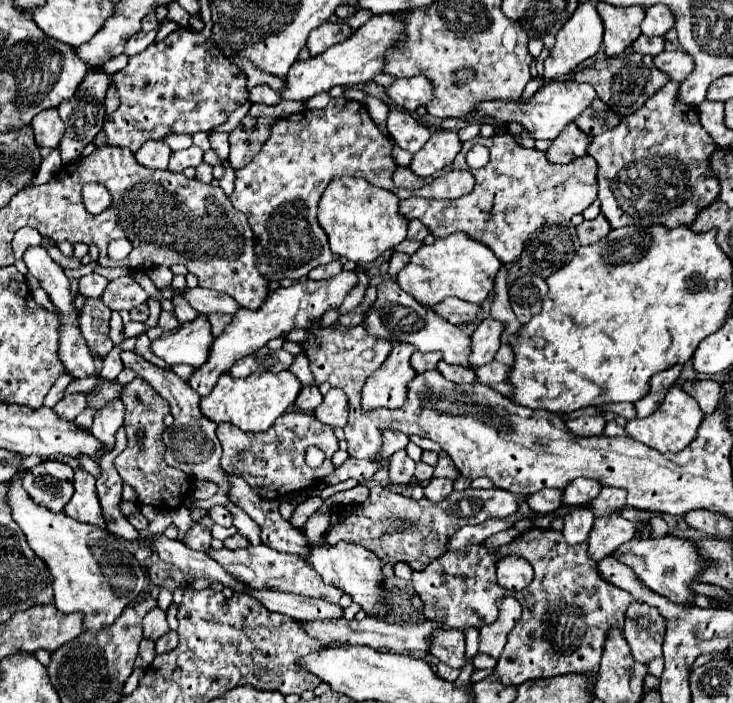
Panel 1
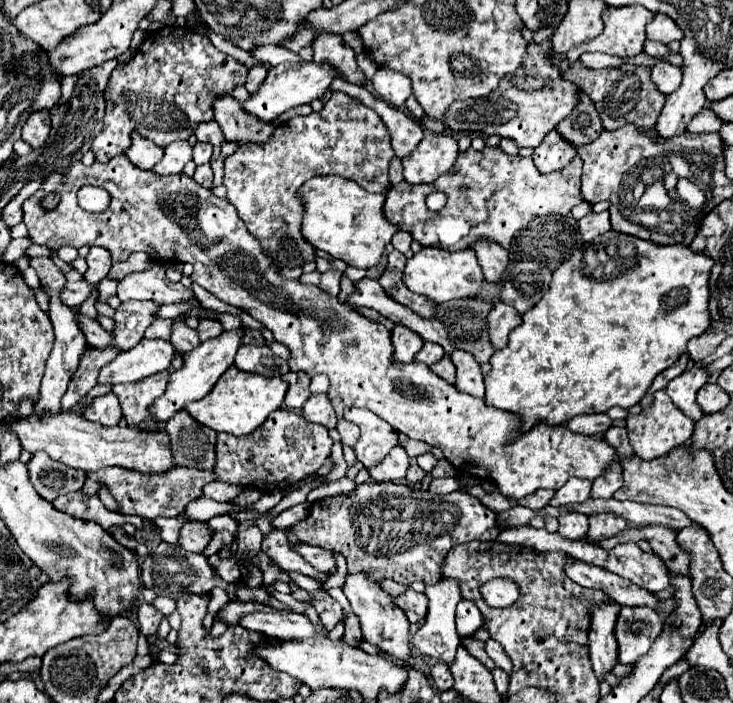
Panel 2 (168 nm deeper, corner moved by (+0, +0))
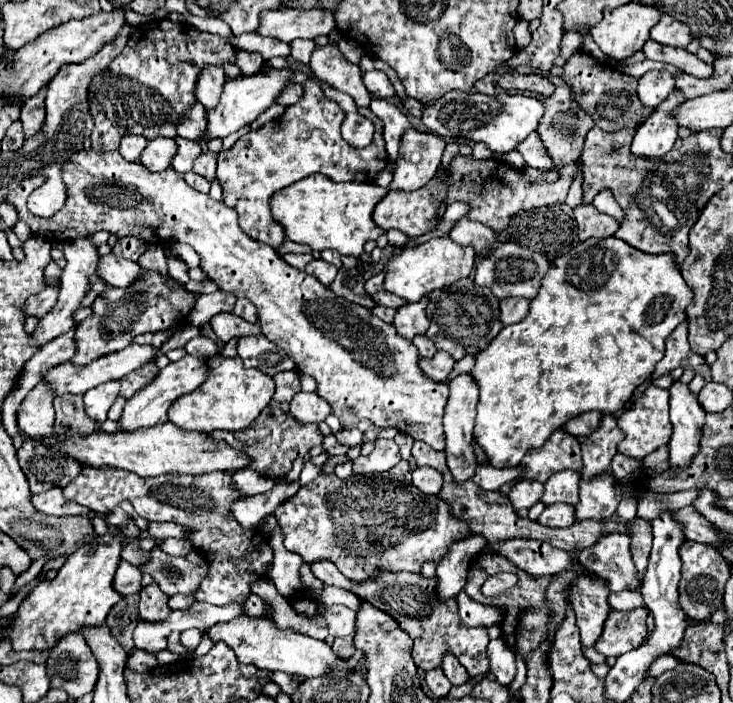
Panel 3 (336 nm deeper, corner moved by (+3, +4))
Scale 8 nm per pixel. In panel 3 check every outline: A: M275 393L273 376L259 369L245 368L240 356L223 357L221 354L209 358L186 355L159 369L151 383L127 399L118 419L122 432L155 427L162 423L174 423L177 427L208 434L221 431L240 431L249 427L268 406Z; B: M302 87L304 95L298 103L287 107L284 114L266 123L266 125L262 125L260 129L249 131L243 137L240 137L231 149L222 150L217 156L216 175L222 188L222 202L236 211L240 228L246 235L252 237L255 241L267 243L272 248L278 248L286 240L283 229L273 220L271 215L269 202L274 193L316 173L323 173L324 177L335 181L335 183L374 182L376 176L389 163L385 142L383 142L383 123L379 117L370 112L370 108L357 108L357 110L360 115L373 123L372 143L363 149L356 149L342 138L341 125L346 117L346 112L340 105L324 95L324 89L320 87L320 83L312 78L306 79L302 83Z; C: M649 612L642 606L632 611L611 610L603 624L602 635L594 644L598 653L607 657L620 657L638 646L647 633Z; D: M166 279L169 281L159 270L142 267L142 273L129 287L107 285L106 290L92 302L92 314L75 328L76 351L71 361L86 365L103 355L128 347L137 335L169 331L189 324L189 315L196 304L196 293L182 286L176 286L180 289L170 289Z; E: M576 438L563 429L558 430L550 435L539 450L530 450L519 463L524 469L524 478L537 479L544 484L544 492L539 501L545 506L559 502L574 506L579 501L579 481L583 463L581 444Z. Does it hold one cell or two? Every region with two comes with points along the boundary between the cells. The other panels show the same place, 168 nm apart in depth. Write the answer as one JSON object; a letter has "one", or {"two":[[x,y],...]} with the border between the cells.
{"A":{"two":[[207,358],[201,383],[194,390],[182,394],[167,409],[168,421]]},"B":"one","C":"one","D":"one","E":{"two":[[580,472],[564,469],[552,474],[545,483]]}}

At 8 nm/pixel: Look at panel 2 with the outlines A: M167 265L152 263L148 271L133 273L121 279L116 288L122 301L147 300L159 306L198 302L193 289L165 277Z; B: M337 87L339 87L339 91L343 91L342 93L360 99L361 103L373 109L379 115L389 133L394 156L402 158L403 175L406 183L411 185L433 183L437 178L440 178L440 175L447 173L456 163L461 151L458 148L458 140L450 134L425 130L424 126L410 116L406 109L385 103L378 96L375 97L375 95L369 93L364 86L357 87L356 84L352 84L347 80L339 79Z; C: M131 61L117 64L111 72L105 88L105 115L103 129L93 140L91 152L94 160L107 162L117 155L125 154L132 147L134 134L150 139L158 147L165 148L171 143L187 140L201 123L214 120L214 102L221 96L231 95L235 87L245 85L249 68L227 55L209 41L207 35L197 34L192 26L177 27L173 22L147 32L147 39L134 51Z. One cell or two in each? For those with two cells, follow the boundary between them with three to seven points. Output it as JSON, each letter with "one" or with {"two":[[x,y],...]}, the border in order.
{"A":"one","B":{"two":[[425,130],[421,141],[410,153],[402,158]]},"C":"one"}

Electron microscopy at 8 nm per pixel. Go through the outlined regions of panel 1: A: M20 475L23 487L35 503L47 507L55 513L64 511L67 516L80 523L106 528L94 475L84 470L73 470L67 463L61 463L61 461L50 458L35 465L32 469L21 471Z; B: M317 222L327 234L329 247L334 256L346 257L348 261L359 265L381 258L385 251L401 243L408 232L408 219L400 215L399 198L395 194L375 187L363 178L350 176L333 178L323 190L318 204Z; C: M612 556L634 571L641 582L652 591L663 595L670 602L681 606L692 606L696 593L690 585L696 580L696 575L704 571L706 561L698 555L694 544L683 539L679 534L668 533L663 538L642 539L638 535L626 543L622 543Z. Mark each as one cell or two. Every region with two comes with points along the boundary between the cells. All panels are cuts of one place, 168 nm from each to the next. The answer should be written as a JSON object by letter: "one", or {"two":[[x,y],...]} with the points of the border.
{"A":{"two":[[75,470],[72,495],[64,505],[64,510]]},"B":"one","C":"one"}

